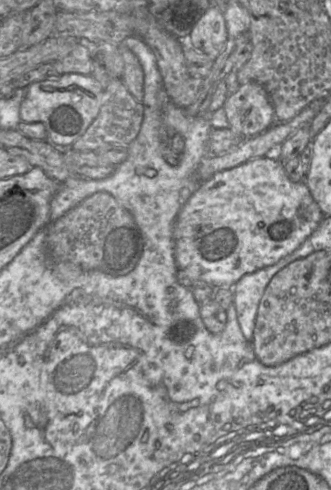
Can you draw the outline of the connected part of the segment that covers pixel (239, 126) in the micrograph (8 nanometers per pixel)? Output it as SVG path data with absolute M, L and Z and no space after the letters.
M257 83L240 85L223 104L230 129L243 138L256 136L275 124L275 112L266 89Z

